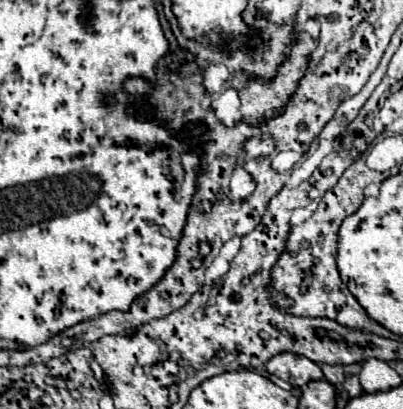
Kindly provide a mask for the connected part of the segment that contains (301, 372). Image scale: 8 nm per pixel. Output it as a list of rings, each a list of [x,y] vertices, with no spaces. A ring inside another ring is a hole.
[[[278,353],[274,355],[268,363],[266,363],[268,373],[280,377],[280,379],[288,379],[288,383],[292,387],[302,387],[312,379],[322,379],[322,371],[320,367],[296,353]]]

